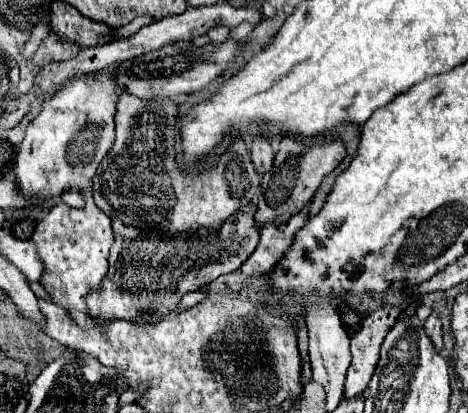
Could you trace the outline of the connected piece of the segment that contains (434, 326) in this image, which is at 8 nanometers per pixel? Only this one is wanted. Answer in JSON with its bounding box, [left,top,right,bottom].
[425,315,443,351]

